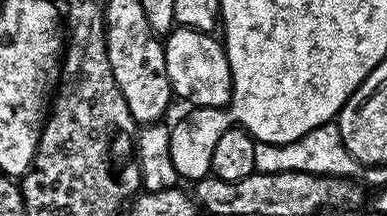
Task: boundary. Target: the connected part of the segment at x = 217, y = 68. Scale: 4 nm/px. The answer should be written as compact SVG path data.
M182 27L172 28L166 34L163 41L165 51L165 71L169 71L169 83L171 92L176 98L188 101L191 107L203 109L223 109L226 110L231 103L231 68L227 58L227 50L224 42L218 36L210 33L202 33L196 29L184 29Z

